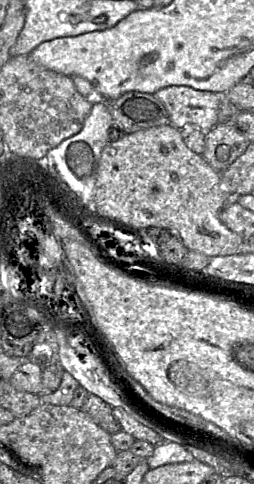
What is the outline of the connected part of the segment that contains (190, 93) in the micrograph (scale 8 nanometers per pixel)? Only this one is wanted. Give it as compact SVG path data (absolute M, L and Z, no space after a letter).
M168 86L153 94L164 105L168 123L177 129L196 127L208 132L218 124L219 94L188 86Z

